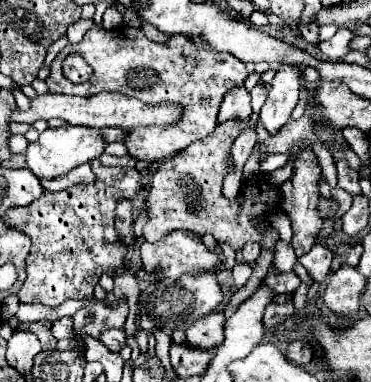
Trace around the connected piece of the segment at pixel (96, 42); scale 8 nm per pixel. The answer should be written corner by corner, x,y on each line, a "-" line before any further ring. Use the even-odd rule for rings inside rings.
93,25
89,29
89,33
83,37
83,41
79,45
67,45
51,63
51,75
45,81
51,93
65,93
65,95
81,95
81,97
89,97
89,95
97,95
101,91
117,91
123,93
127,97
135,97
143,103
161,103
161,101
179,101
183,105
183,119
179,121
179,125
169,125
169,127
151,127
151,131
129,131
129,137
125,139
125,145
129,147
129,155
135,159
143,159
147,163
161,163
169,157
173,157
175,153
179,153
181,149
185,149
187,145
191,145
193,141
199,141
203,137
207,137
215,127
217,127
217,111
219,105
227,93
227,89
235,89
235,87
243,87
245,79
247,79
247,69
245,63
237,61
233,55
229,53
217,53
217,51
207,51
207,49
199,49
193,41
189,41
187,37
169,37
169,43
159,45
149,41
141,29
133,29
133,27
119,27
119,29
101,29
97,25
-
67,53
79,53
85,57
85,61
93,67
93,77
85,83
71,83
63,73
61,73
61,65
63,65
63,57
67,57

